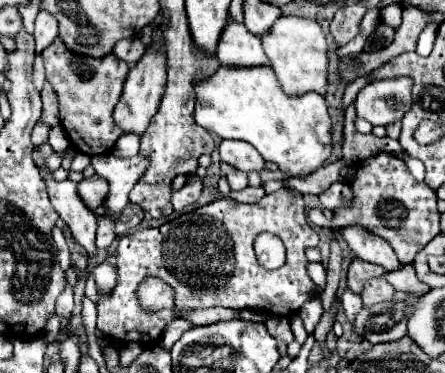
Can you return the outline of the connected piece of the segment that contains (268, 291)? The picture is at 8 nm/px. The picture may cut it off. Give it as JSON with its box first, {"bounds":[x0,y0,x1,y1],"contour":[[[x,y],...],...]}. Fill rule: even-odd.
{"bounds":[98,189,320,345],"contour":[[[280,189],[274,193],[264,195],[254,205],[234,203],[226,199],[212,201],[204,207],[198,207],[192,213],[182,215],[180,219],[166,221],[164,225],[156,229],[140,229],[130,235],[124,235],[118,243],[118,281],[116,287],[110,293],[98,291],[98,329],[116,345],[124,343],[142,343],[142,345],[154,345],[154,341],[160,339],[162,329],[174,319],[174,311],[158,311],[146,317],[146,311],[136,301],[136,287],[142,277],[156,275],[176,287],[176,309],[178,311],[194,311],[194,309],[206,309],[206,307],[232,307],[232,309],[264,309],[264,311],[278,311],[278,315],[294,315],[306,301],[318,297],[320,289],[318,285],[308,277],[306,273],[306,247],[318,245],[318,231],[312,229],[306,221],[306,209],[304,209],[304,195],[296,189]],[[262,231],[272,231],[276,237],[282,239],[286,247],[286,265],[278,271],[266,271],[262,265],[258,265],[254,257],[254,239]],[[128,333],[138,333],[130,341]]]}

